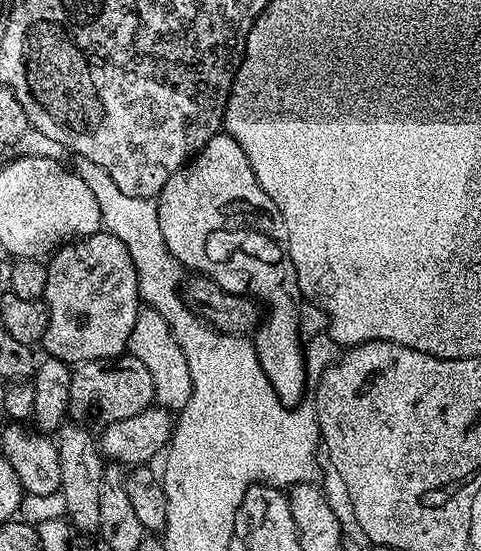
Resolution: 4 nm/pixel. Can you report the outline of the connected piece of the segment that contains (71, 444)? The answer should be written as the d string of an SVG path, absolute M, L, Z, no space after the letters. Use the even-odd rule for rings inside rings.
M76 421L61 423L58 432L60 448L60 464L62 465L62 481L59 492L66 501L66 518L73 530L84 535L99 532L102 517L102 489L104 488L105 456L98 450L98 439L87 431L87 426ZM80 426L80 427L79 427ZM60 438L60 439L59 439Z

